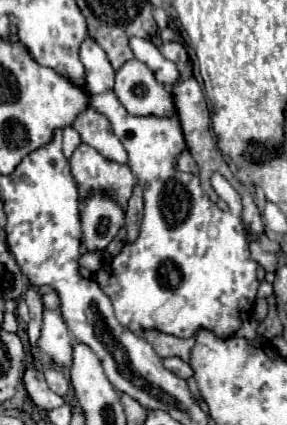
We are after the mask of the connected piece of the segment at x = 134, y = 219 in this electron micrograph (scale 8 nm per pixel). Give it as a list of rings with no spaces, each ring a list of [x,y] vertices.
[[[140,183],[134,187],[134,193],[128,201],[128,207],[126,207],[126,231],[128,231],[128,241],[136,241],[138,237],[138,231],[140,231],[140,223],[142,223],[142,217],[144,217],[144,207],[142,207],[142,187]]]

